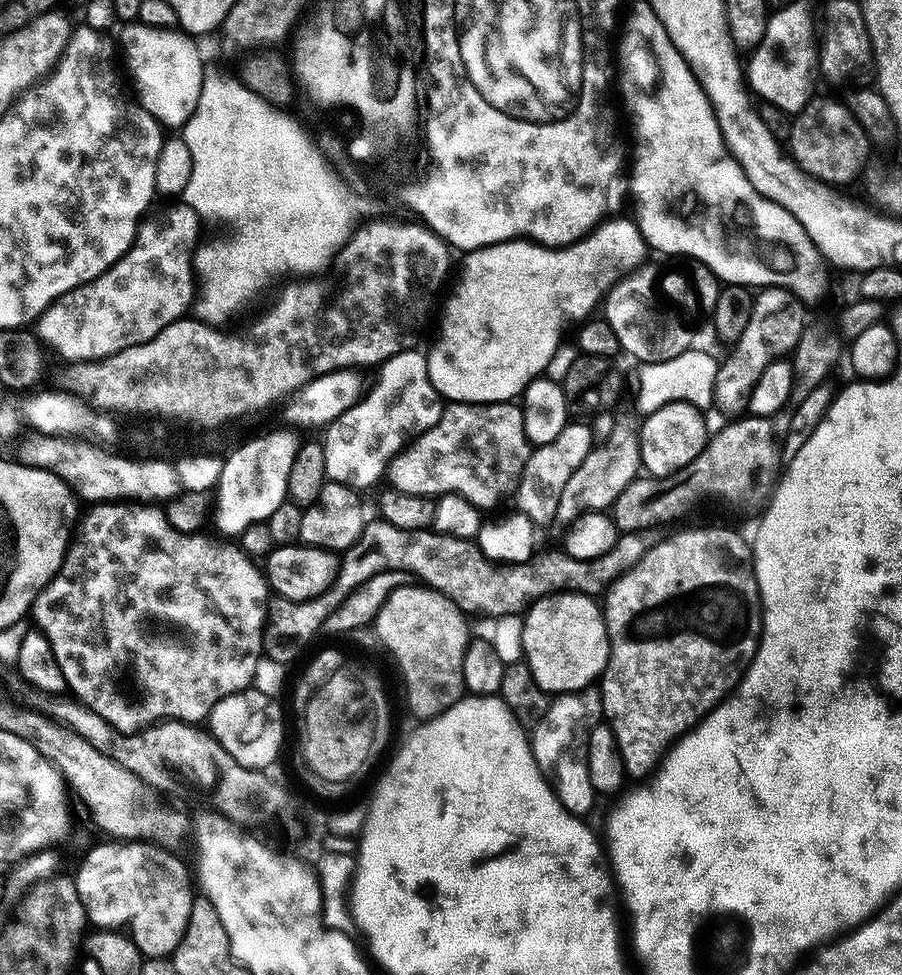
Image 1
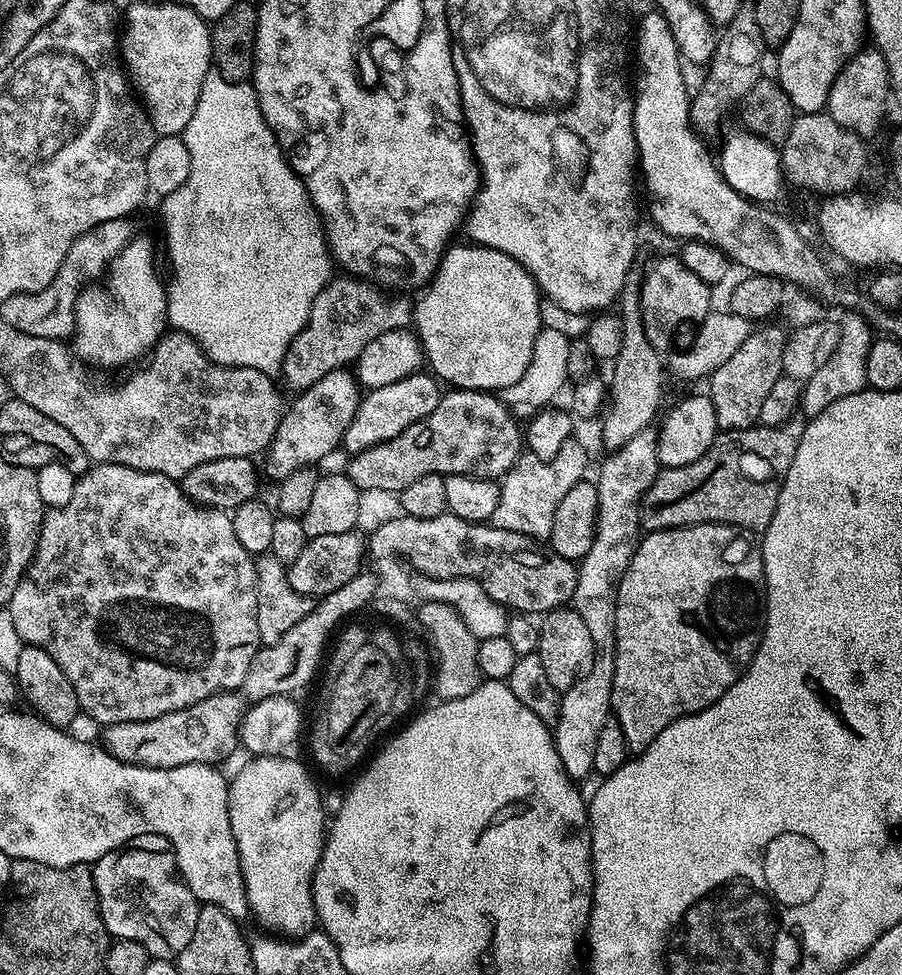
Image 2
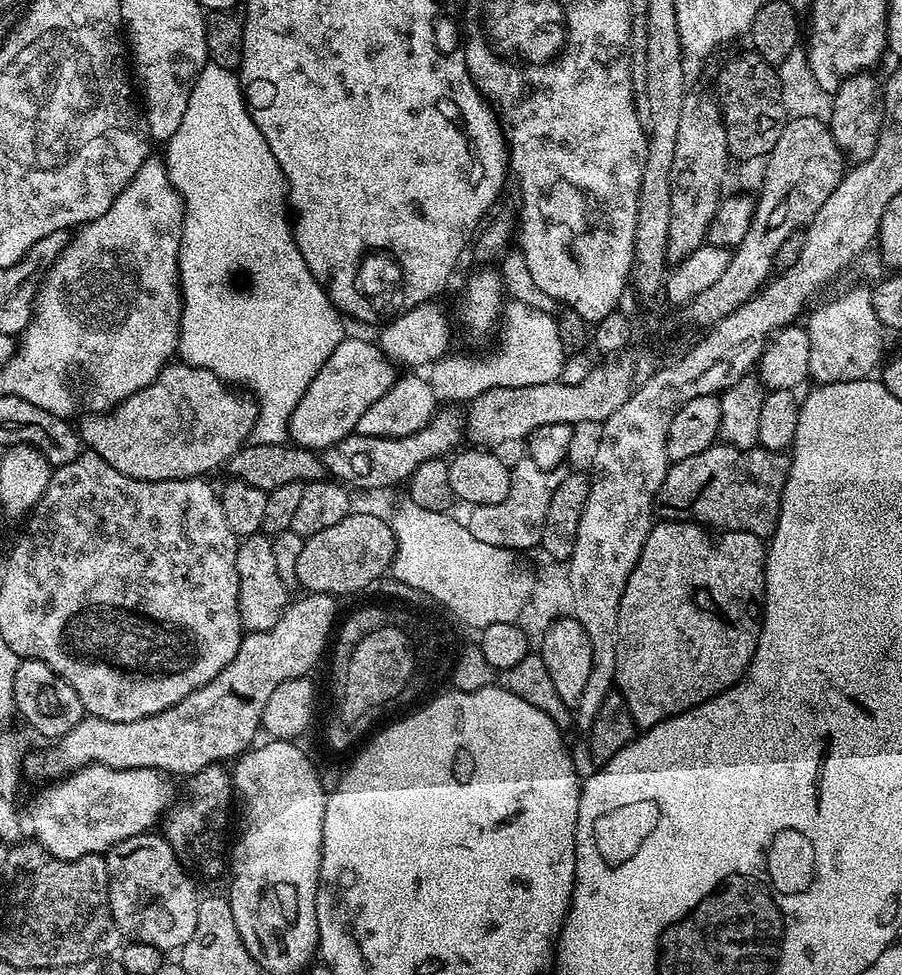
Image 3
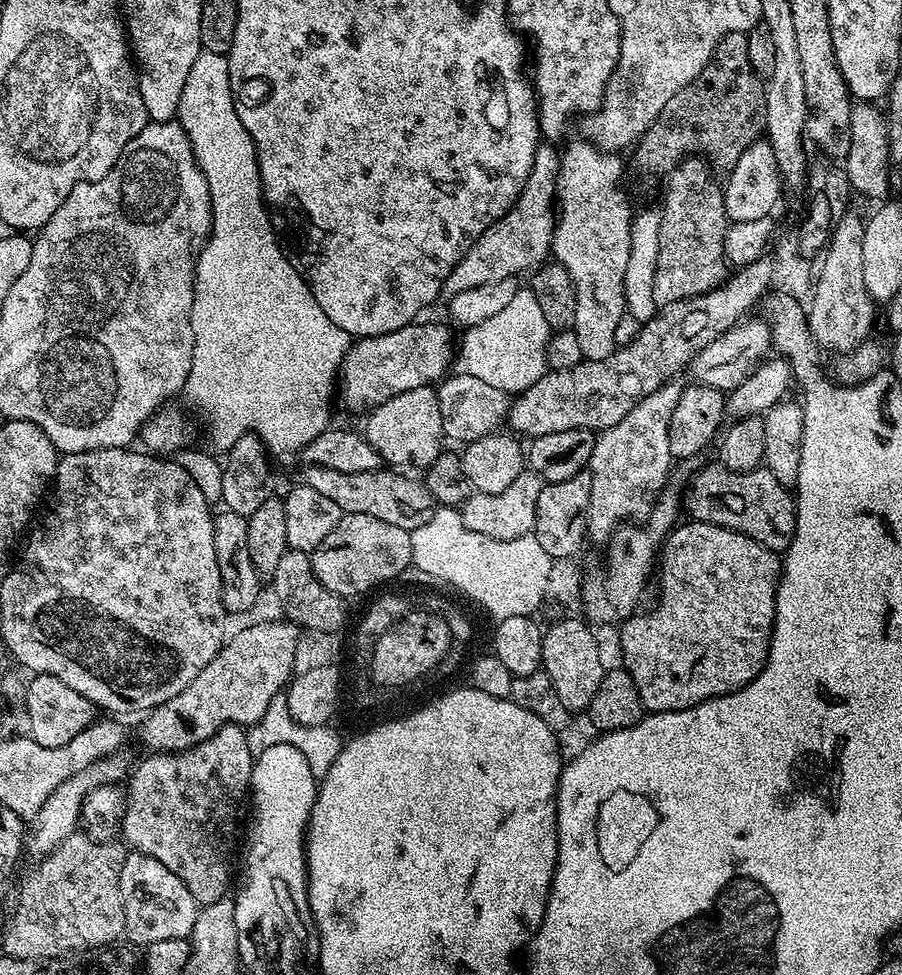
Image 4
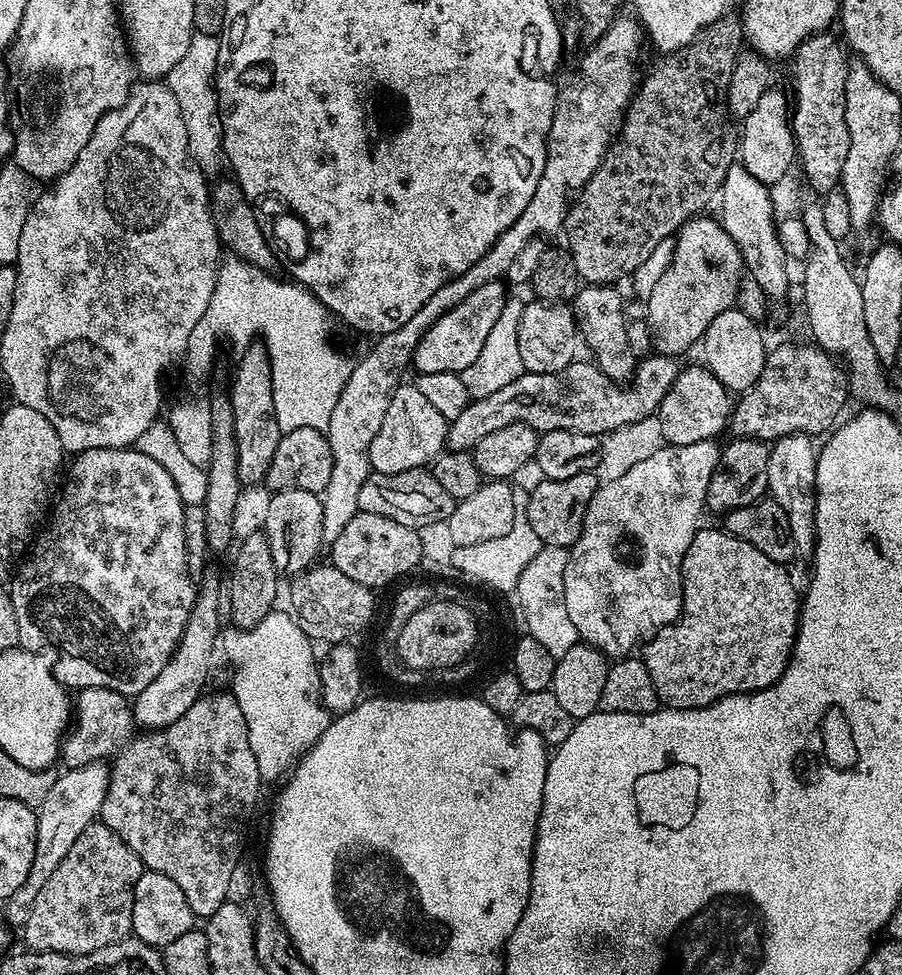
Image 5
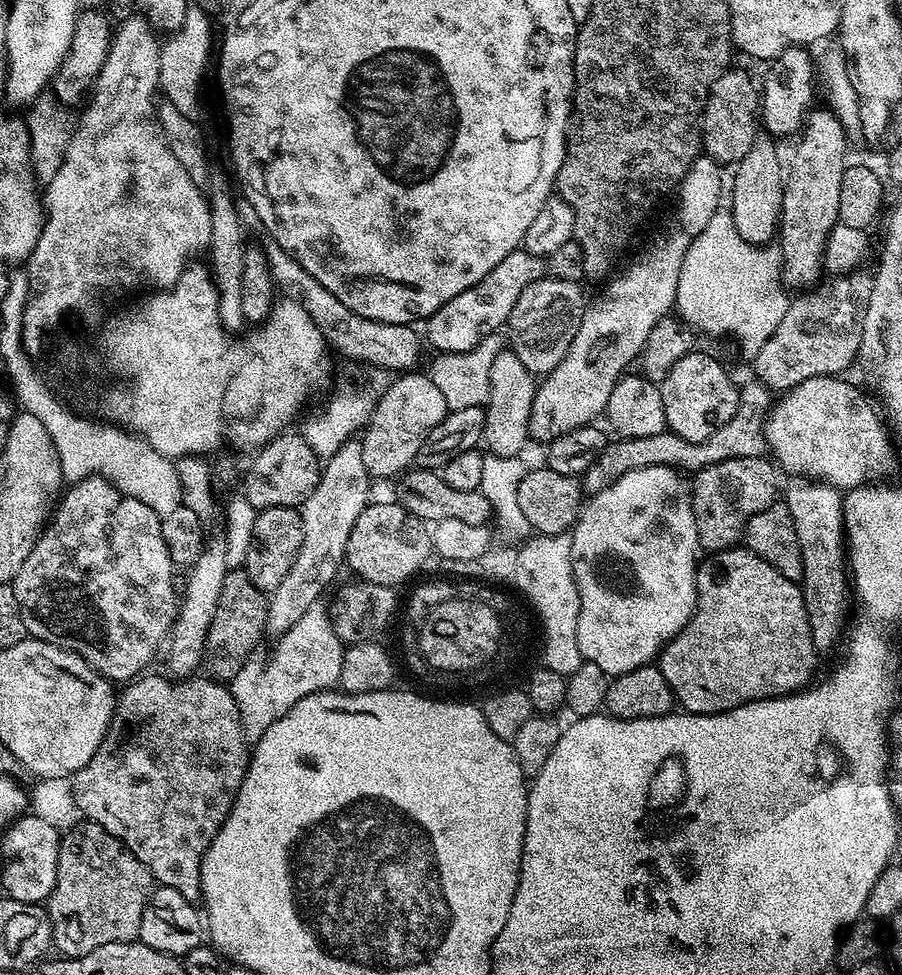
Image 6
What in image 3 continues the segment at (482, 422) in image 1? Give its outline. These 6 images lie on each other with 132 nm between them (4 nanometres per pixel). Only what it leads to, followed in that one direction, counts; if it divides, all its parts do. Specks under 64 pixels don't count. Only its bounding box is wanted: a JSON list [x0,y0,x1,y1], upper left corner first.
[323,406,466,489]

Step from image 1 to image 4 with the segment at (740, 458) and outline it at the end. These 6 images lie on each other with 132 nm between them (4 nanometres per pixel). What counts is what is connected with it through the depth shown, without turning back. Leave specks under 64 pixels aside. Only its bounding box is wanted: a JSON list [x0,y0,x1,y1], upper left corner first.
[682,462,796,554]

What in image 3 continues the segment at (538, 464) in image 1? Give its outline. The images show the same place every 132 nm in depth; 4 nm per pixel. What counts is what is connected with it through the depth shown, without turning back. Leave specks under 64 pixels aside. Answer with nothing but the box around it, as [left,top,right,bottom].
[467,459,566,550]

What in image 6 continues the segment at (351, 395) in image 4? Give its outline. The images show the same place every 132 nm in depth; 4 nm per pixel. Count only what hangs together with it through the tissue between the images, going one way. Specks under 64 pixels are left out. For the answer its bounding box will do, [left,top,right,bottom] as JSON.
[426,250,546,353]

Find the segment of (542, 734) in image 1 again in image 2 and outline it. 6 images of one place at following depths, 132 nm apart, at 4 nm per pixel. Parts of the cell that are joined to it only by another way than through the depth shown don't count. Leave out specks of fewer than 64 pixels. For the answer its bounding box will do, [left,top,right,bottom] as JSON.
[554,427,661,782]

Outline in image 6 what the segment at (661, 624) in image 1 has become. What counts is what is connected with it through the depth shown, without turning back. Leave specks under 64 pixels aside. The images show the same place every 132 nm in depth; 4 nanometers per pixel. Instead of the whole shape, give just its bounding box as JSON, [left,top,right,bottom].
[658,546,818,716]

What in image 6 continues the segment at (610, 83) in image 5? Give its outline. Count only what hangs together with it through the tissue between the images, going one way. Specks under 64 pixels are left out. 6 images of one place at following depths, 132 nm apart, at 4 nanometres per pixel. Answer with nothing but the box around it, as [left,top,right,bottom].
[267,439,370,634]

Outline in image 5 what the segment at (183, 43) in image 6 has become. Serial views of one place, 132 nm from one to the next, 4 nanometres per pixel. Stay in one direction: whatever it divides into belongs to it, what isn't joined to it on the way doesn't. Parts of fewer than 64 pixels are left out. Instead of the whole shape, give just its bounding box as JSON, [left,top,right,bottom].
[166,31,222,170]

